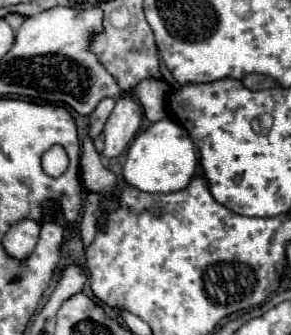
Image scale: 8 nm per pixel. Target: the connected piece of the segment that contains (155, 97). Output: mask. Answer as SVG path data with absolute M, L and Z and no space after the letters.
M149 78L141 81L134 89L134 95L139 97L144 116L155 123L165 117L165 97L169 85L163 79Z

